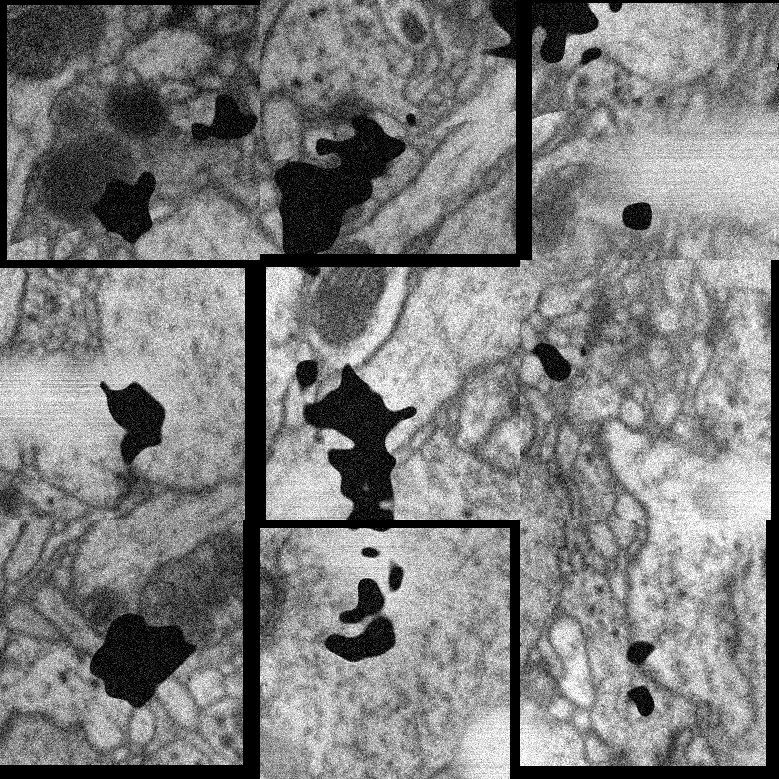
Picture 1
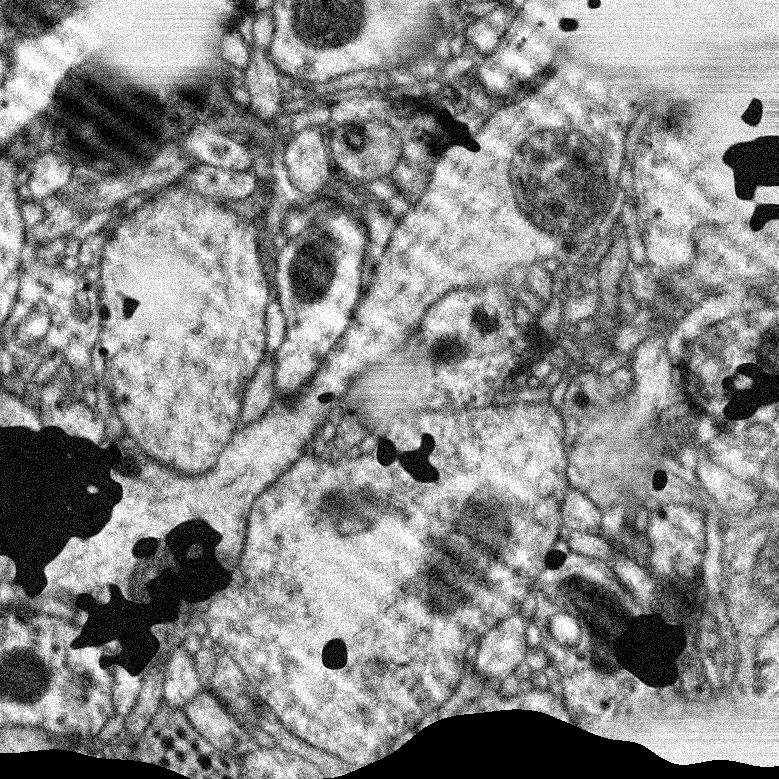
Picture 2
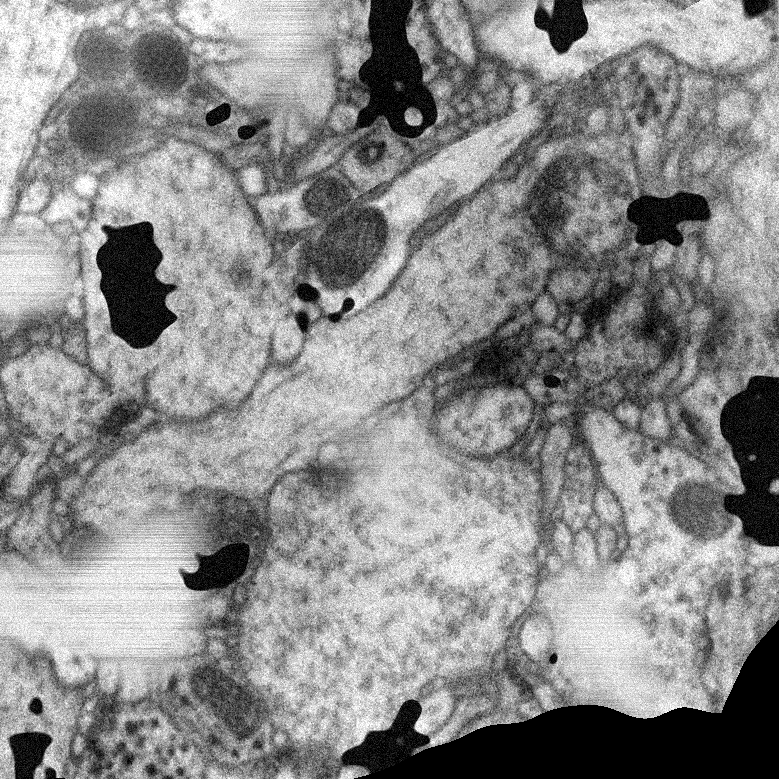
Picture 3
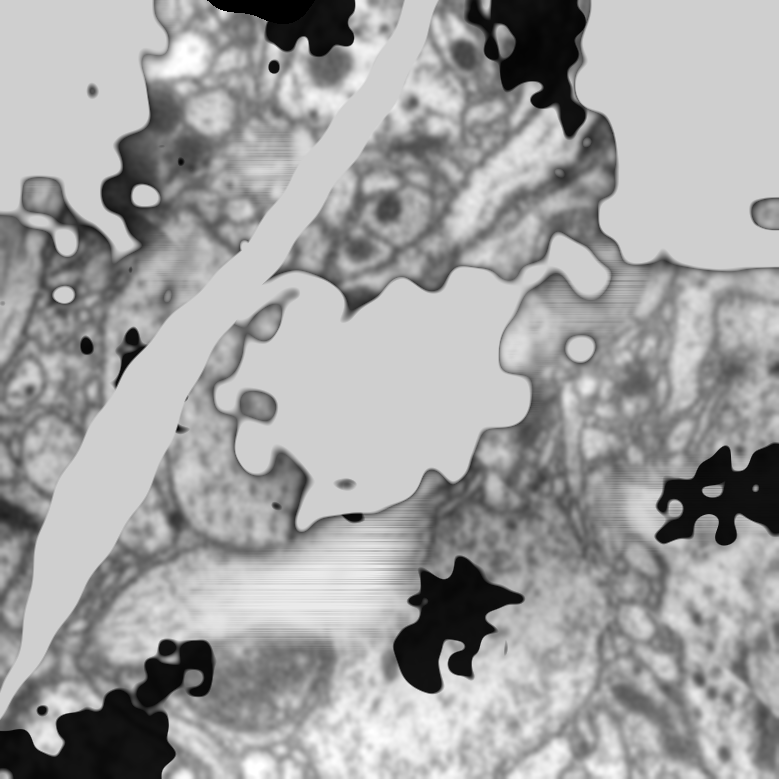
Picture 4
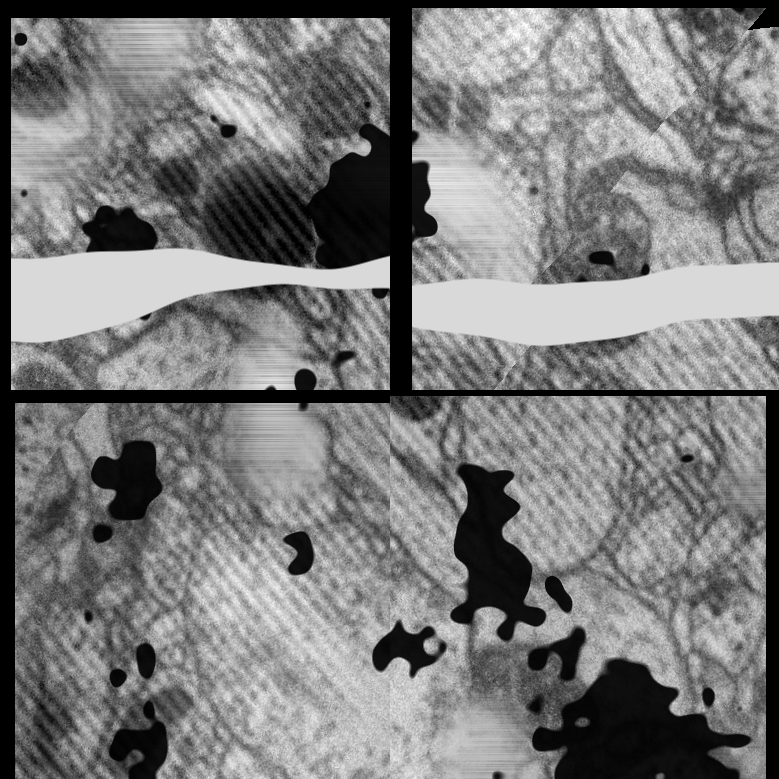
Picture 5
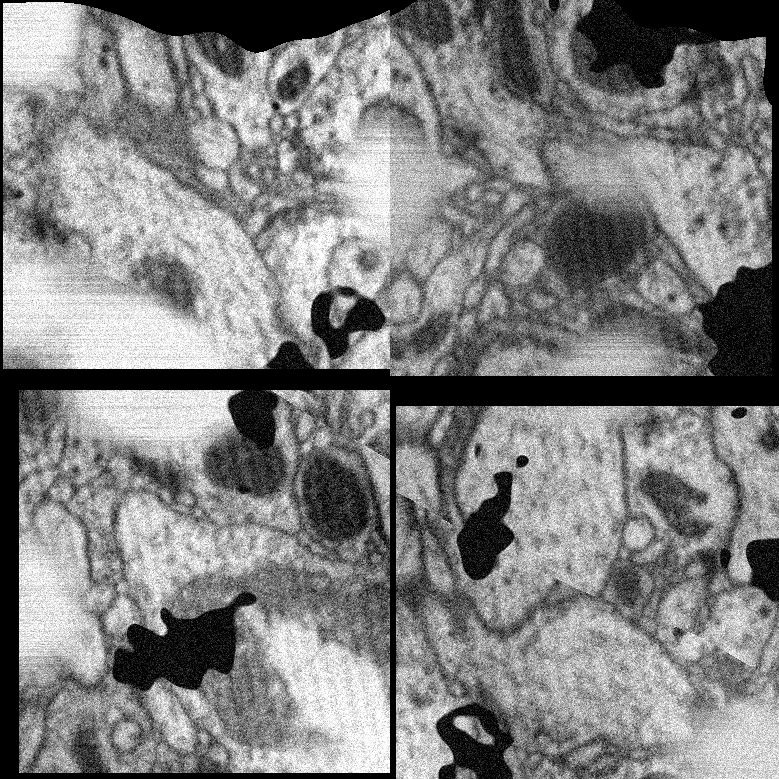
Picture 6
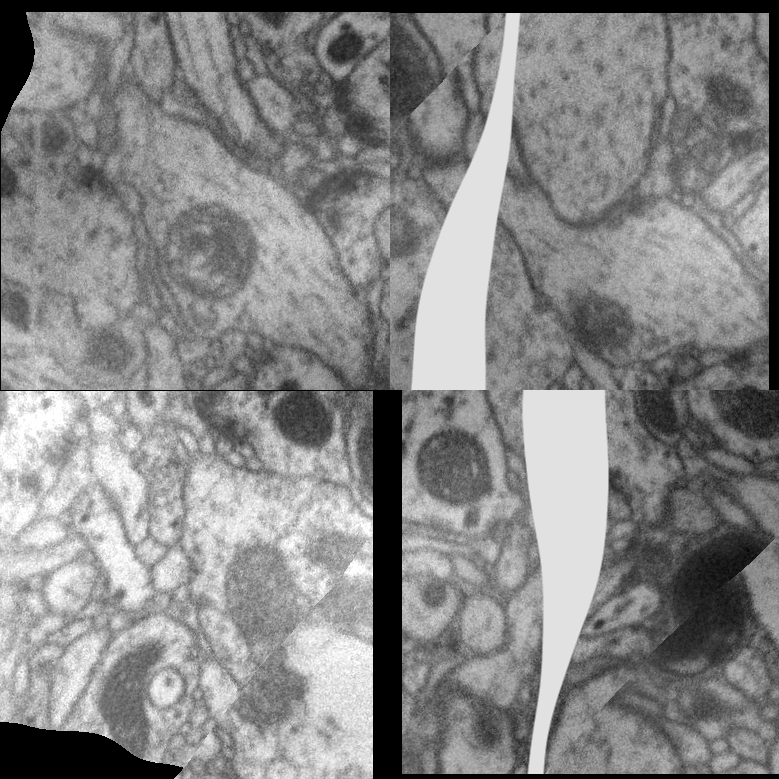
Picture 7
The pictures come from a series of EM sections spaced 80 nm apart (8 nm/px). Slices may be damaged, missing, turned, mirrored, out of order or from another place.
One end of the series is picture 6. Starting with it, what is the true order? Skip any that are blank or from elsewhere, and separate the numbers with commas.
6, 7, 2, 5, 4, 1, 3

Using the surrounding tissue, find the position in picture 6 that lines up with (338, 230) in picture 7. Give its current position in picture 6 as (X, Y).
(289, 270)

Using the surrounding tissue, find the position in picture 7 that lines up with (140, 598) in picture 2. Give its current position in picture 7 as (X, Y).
(631, 340)

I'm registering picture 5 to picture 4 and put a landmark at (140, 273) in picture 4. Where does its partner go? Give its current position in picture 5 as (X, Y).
(240, 330)

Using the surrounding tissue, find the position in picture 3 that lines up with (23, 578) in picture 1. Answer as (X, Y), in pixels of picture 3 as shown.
(9, 514)

